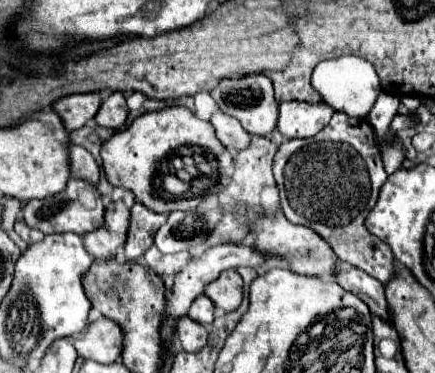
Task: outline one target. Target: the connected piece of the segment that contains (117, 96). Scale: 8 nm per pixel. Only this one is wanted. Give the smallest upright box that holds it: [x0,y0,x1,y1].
[95,91,127,129]

